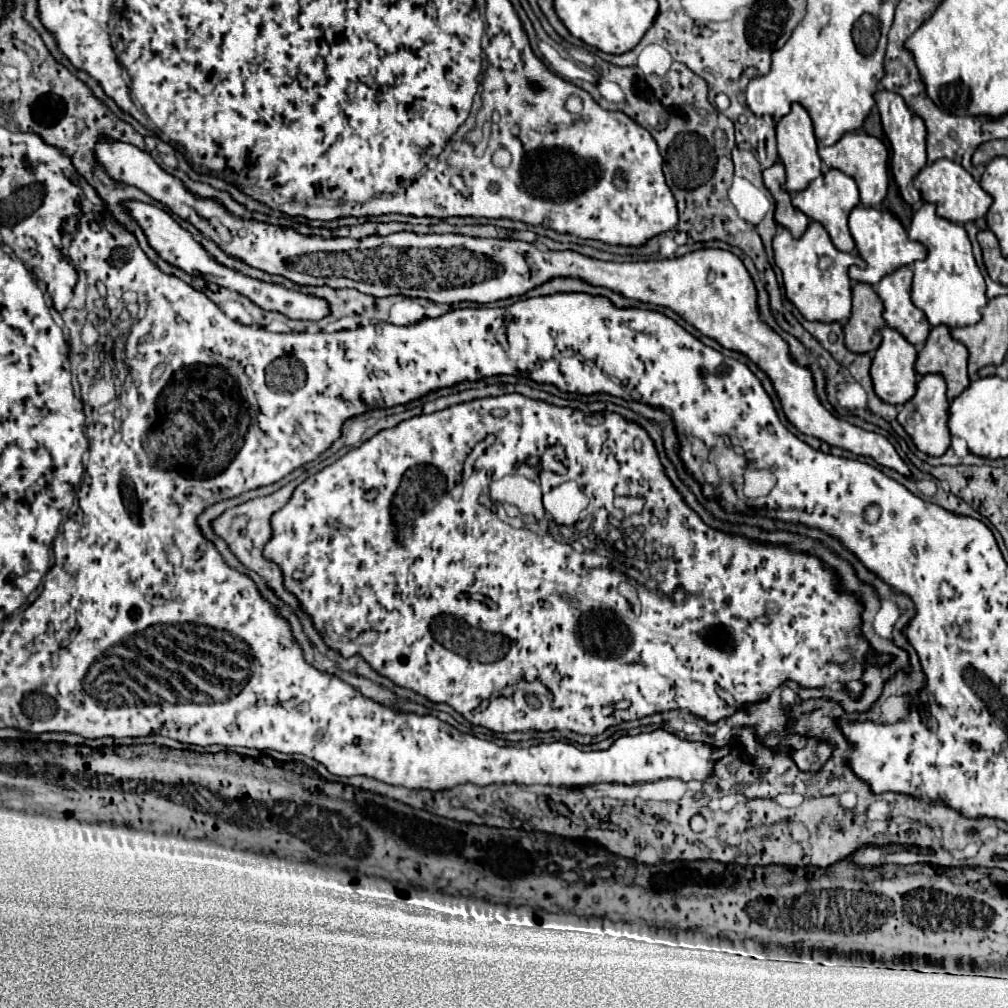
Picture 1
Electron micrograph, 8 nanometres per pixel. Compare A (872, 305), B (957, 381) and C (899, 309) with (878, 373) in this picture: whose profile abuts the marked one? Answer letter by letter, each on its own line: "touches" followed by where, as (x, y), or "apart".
A: touches (881, 337)
B: touches (914, 364)
C: touches (902, 335)

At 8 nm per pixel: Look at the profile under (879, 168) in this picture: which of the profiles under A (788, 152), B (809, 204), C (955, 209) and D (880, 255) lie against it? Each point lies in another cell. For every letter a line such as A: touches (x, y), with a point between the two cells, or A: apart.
A: touches (820, 156)
B: touches (848, 176)
C: apart
D: touches (869, 206)

